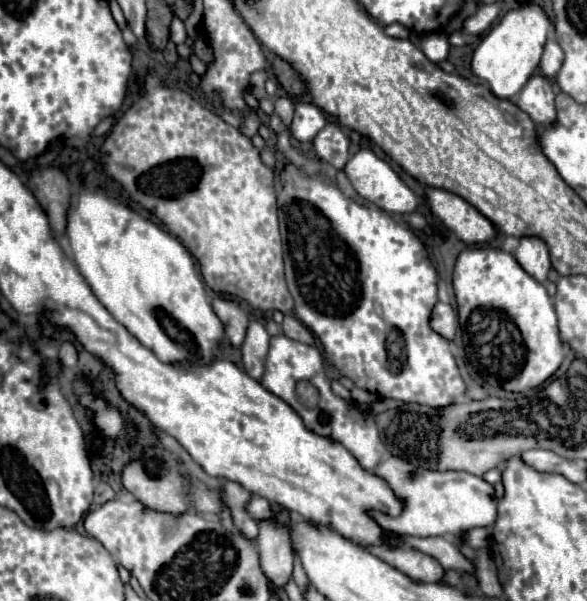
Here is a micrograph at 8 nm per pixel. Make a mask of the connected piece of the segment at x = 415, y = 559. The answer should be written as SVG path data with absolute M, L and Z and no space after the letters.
M369 545L365 547L371 555L385 561L387 565L399 569L409 579L417 583L437 583L441 581L443 567L429 555L415 551L415 549L401 549L401 547L385 547L385 545Z

